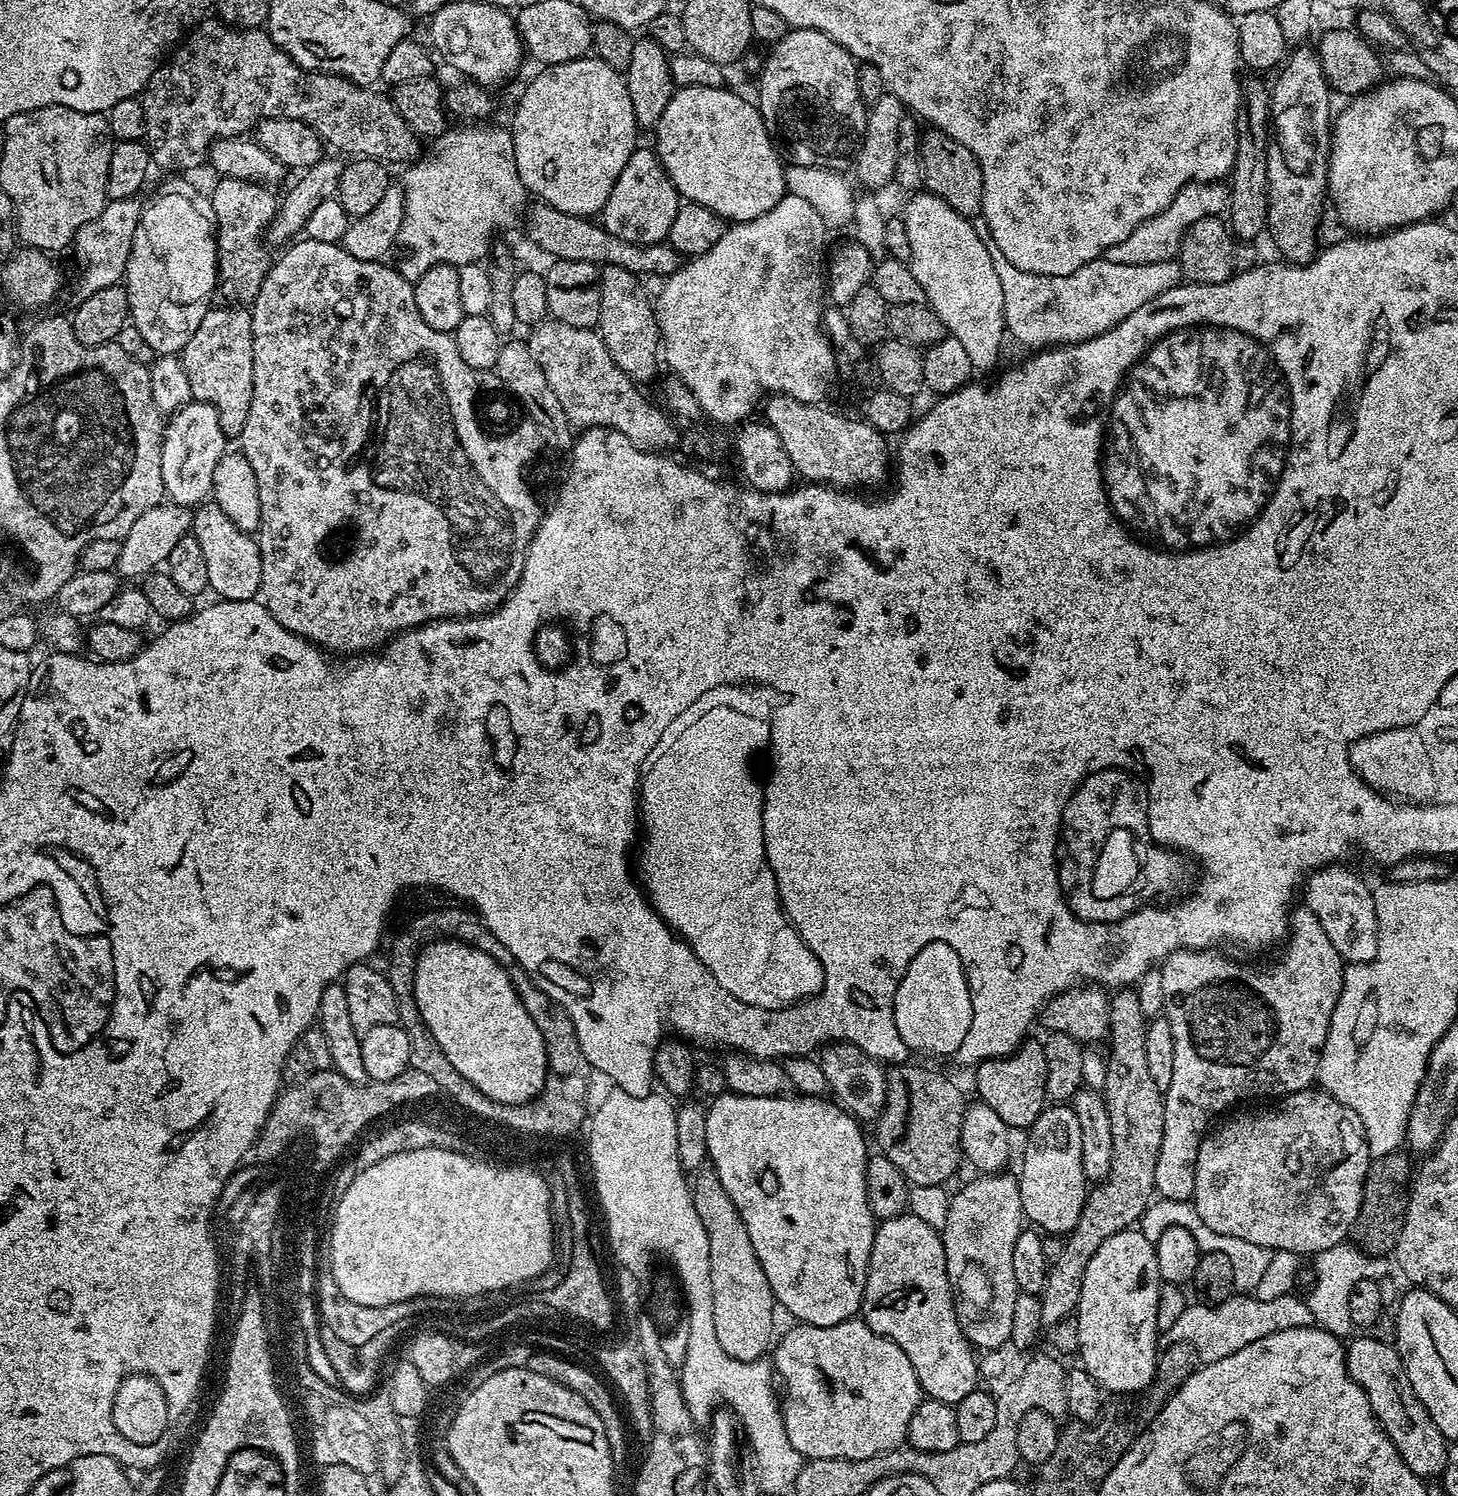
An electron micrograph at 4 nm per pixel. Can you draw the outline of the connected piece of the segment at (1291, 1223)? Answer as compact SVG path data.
M1310 1087L1305 1088L1302 1092L1279 1097L1275 1102L1269 1104L1272 1104L1269 1108L1260 1108L1257 1112L1244 1112L1241 1116L1229 1115L1227 1117L1229 1120L1225 1124L1218 1125L1219 1123L1217 1123L1200 1141L1194 1170L1194 1194L1191 1202L1195 1204L1202 1221L1206 1222L1210 1229L1217 1234L1254 1242L1257 1246L1271 1249L1273 1253L1290 1251L1299 1258L1306 1258L1306 1256L1312 1258L1317 1252L1330 1250L1331 1247L1343 1244L1349 1239L1358 1218L1358 1210L1362 1206L1362 1190L1366 1182L1368 1166L1374 1158L1368 1149L1368 1139L1364 1133L1362 1118L1358 1118L1358 1114L1354 1114L1354 1110L1342 1106L1342 1102L1338 1102L1329 1092Z

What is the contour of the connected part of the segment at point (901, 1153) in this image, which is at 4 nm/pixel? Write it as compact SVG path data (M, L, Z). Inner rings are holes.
M913 1062L891 1065L884 1073L886 1084L886 1102L884 1112L875 1121L876 1140L880 1143L879 1151L906 1177L909 1185L922 1186L943 1185L956 1172L956 1167L962 1164L960 1150L960 1135L962 1134L962 1118L966 1107L966 1099L960 1093L960 1088L952 1080L931 1072L928 1068L919 1068Z

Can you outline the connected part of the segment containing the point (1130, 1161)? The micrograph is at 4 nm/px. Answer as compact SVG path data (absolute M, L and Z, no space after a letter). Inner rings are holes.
M1120 990L1109 999L1110 1030L1106 1041L1108 1073L1103 1098L1110 1110L1112 1135L1112 1165L1106 1182L1095 1185L1084 1201L1078 1222L1067 1233L1056 1264L1048 1269L1046 1286L1039 1297L1042 1306L1042 1325L1051 1326L1069 1319L1082 1298L1082 1278L1094 1250L1124 1228L1133 1227L1145 1208L1154 1200L1156 1183L1154 1166L1164 1133L1164 1093L1154 1086L1146 1063L1146 1019L1139 1005L1136 990ZM1108 1047L1108 1048L1107 1048Z

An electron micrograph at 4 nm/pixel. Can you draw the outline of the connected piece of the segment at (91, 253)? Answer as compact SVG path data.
M136 198L109 200L102 214L98 214L98 218L78 230L74 241L76 264L84 269L76 280L77 297L98 294L98 290L106 290L106 286L114 286L123 281L124 267L128 264L128 251L132 249L132 239L138 226L141 207L141 201Z

